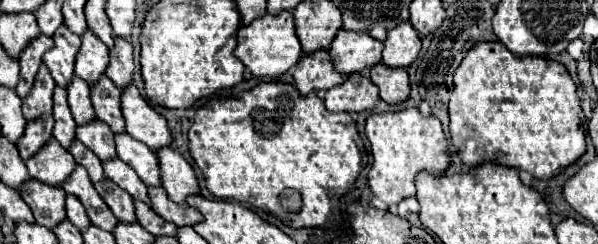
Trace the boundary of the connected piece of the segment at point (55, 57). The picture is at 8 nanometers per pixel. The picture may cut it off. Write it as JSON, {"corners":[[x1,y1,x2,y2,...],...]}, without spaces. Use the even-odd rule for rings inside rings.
{"corners":[[63,24,53,34,53,42,55,42,55,46,51,50,47,50,47,54,43,56,43,62,47,64,53,80,59,86,67,88,67,84,71,82,71,76,73,76,73,64,75,64,75,56,79,52,81,38]]}

